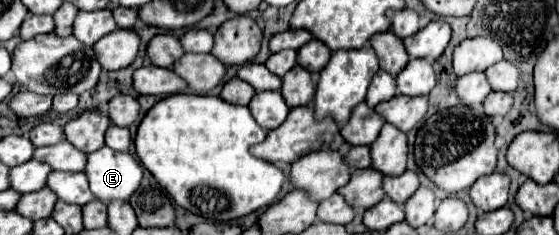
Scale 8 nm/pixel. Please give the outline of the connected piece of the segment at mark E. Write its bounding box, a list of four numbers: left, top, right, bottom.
[85,147,143,203]

